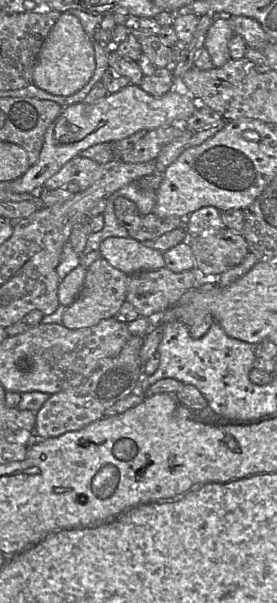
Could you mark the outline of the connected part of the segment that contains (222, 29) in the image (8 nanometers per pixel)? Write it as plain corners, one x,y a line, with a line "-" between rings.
217,16
208,29
204,47
209,52
211,62
215,68
222,67
228,60
228,43
234,35
230,27
228,16

